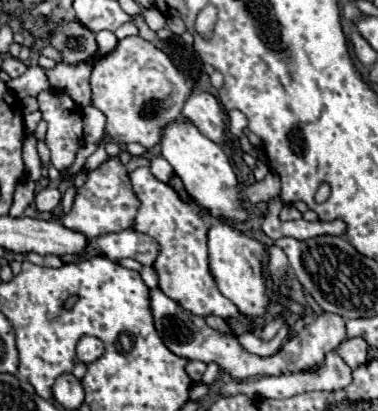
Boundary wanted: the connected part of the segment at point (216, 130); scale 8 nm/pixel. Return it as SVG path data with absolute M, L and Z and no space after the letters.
M192 92L188 102L184 104L182 118L194 124L206 138L216 144L226 142L226 126L224 126L224 112L218 100L206 92Z

